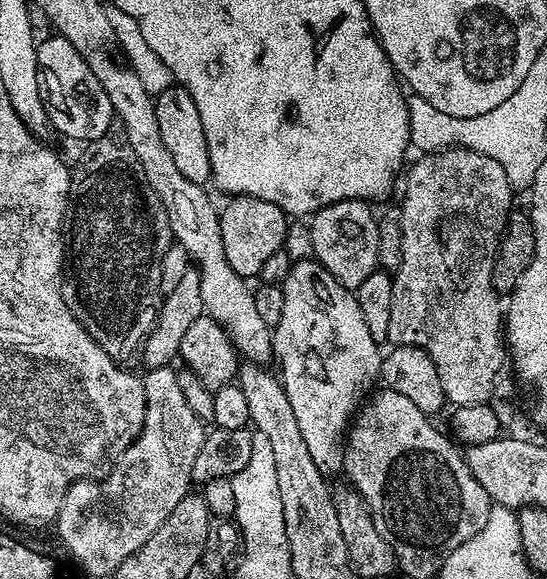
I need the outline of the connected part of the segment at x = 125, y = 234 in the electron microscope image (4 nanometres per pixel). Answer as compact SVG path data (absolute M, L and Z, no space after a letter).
M111 131L89 142L78 157L70 175L70 199L65 215L68 224L64 229L66 260L62 291L66 294L66 306L72 315L104 347L115 363L139 352L146 336L158 320L158 307L162 303L160 287L160 263L164 251L174 241L168 223L168 211L160 203L156 191L148 183L136 159L136 151L128 143L125 132Z

